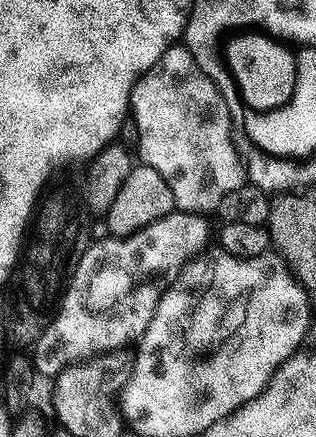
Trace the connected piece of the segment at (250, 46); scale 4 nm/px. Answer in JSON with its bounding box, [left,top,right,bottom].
[224,30,299,112]

